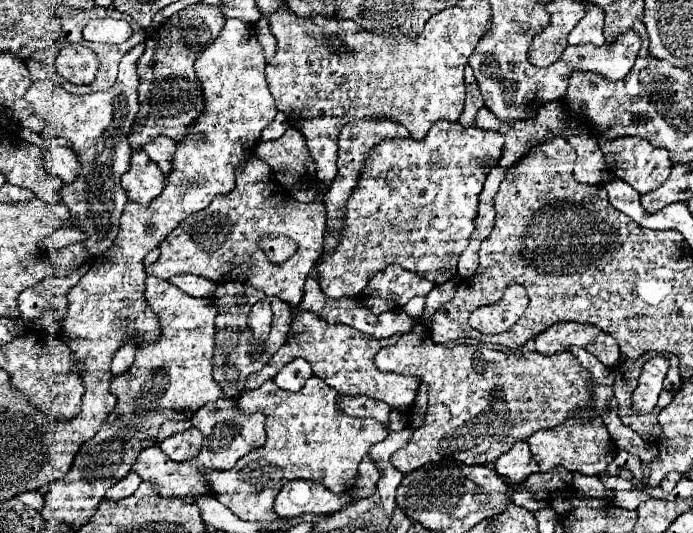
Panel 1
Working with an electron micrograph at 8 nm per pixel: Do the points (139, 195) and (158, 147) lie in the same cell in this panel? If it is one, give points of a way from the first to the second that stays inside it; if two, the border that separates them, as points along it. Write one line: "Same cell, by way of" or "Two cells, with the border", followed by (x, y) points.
Two cells, with the border (141, 150), (144, 150), (150, 156), (150, 159), (158, 164), (163, 174), (166, 175)

